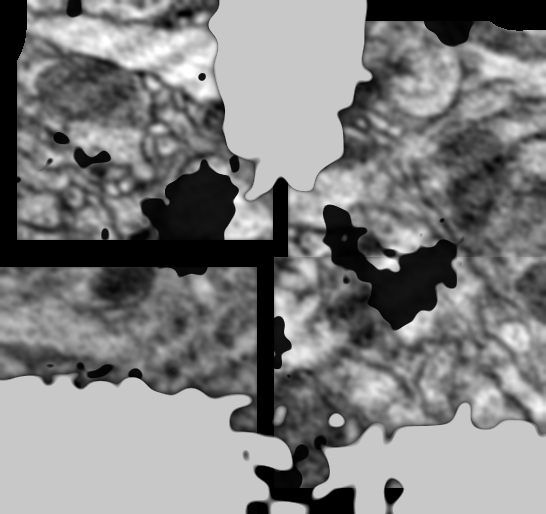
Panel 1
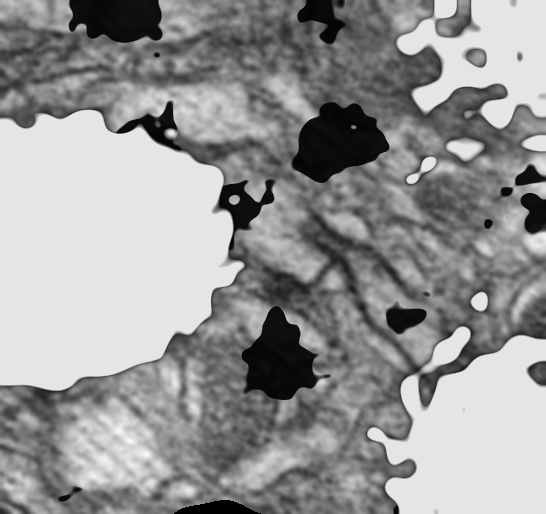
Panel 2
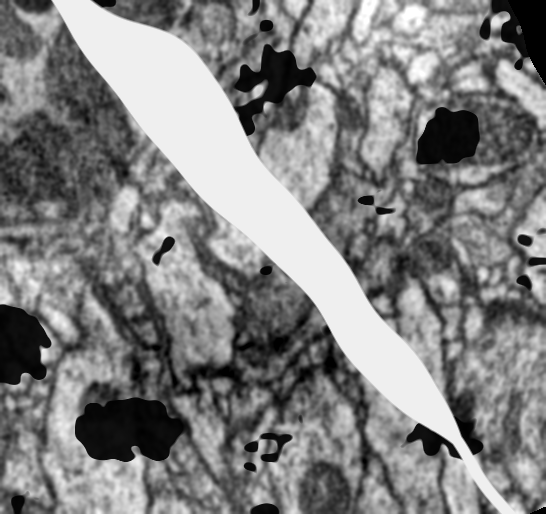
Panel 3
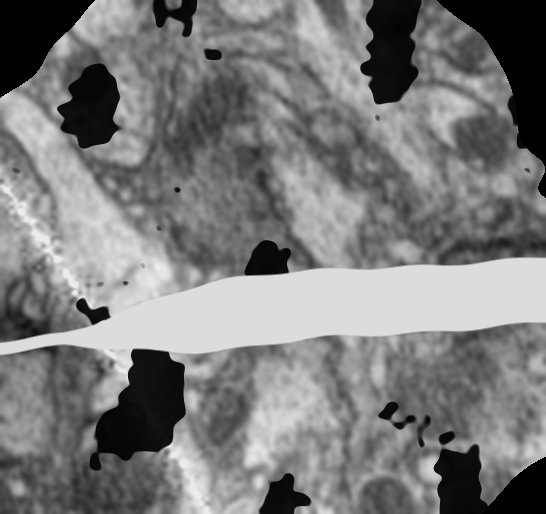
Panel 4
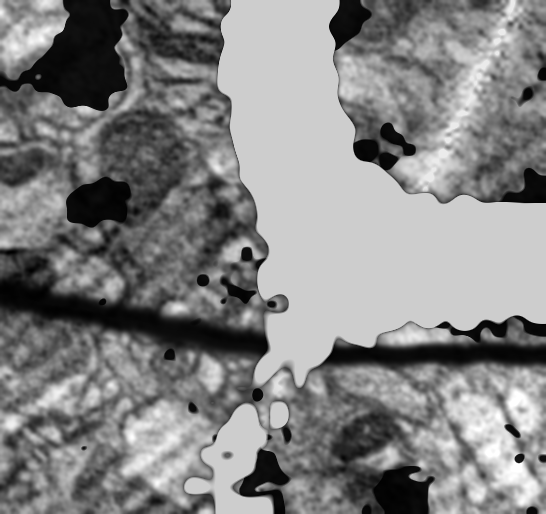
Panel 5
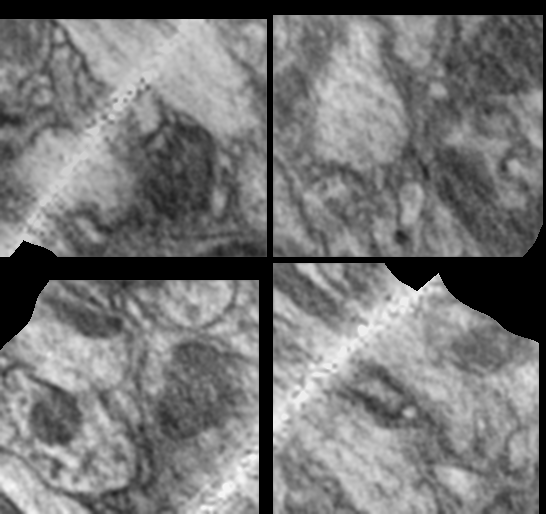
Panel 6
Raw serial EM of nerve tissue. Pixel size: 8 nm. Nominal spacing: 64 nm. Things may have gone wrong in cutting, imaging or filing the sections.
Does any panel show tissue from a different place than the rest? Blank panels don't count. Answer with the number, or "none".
none

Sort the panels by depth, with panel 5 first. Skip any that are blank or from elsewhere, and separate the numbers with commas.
5, 6, 1, 4, 2, 3

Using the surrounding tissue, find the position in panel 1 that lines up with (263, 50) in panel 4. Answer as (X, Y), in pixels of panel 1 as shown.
(473, 116)

